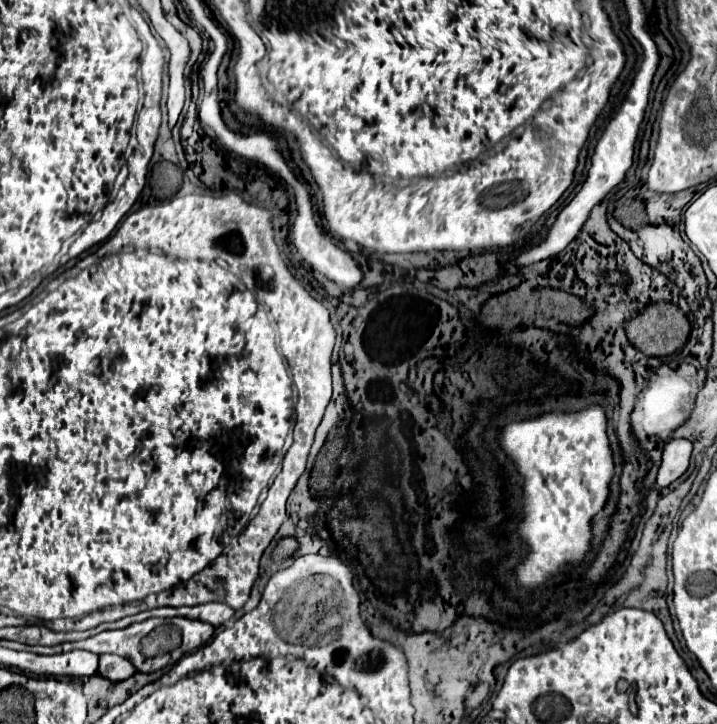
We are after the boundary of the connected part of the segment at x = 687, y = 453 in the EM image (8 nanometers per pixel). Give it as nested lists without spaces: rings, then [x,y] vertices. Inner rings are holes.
[[[676,438],[670,440],[664,448],[662,456],[662,466],[658,472],[658,486],[668,486],[674,480],[678,480],[686,468],[690,466],[690,456],[692,456],[692,442],[686,438]]]

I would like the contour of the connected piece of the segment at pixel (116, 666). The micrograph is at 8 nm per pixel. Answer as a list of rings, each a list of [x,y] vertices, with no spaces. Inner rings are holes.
[[[100,654],[100,664],[98,664],[98,674],[102,678],[108,678],[112,682],[126,680],[136,674],[136,668],[130,666],[126,658],[114,656],[114,654]]]

